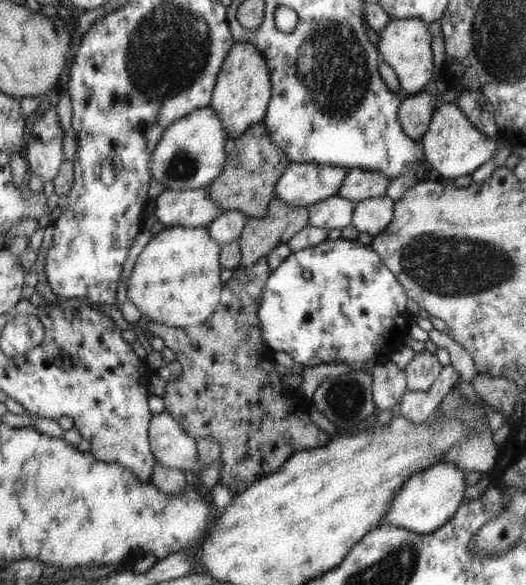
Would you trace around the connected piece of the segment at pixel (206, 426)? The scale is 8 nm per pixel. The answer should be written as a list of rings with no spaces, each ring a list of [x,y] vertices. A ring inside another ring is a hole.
[[[240,289],[228,293],[228,299],[222,297],[220,307],[205,321],[212,329],[180,328],[148,321],[146,332],[148,336],[161,337],[182,365],[180,376],[168,381],[162,392],[165,411],[180,422],[190,437],[216,439],[220,444],[219,461],[224,465],[219,483],[237,494],[262,476],[277,472],[293,453],[324,447],[332,436],[312,421],[302,421],[302,425],[292,421],[286,423],[286,433],[284,429],[280,431],[280,419],[296,413],[296,405],[290,403],[276,373],[272,359],[275,351],[265,343],[257,316],[258,305],[244,303],[254,297],[244,297]],[[238,419],[266,419],[266,423]],[[262,433],[266,437],[246,437]]]

